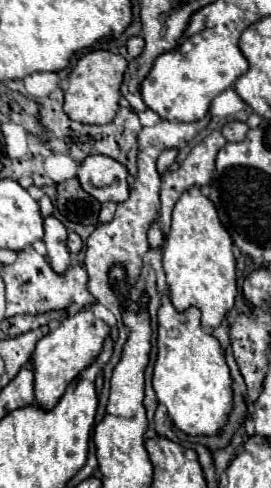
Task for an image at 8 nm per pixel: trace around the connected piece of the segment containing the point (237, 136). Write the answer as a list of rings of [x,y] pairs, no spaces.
[[[234,120],[234,122],[228,122],[228,124],[222,128],[222,134],[224,134],[224,138],[226,138],[228,142],[242,142],[242,140],[246,138],[246,132],[248,132],[248,130],[250,130],[250,128],[248,128],[246,122]]]

